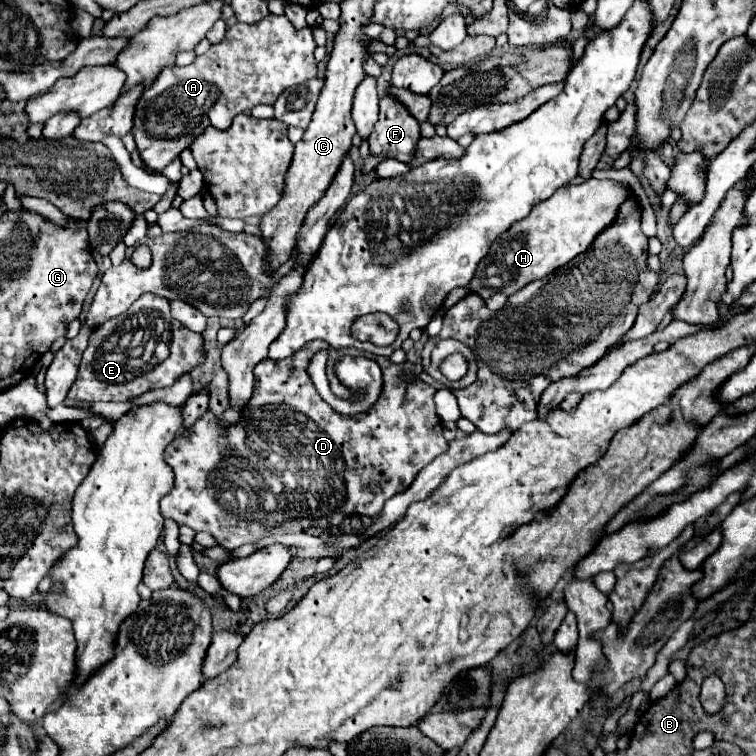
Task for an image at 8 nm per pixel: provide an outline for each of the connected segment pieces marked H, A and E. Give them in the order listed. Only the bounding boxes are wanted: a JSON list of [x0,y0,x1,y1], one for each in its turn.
[[469,179,629,299],[131,15,317,173],[67,295,203,401]]

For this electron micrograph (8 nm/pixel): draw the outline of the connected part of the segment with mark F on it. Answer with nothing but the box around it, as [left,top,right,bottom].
[367,97,419,159]

